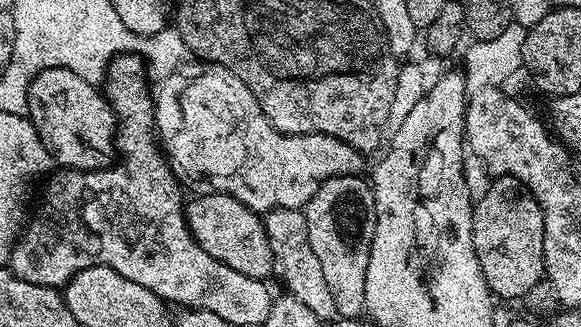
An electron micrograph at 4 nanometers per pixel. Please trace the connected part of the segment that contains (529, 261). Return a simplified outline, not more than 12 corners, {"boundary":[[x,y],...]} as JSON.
{"boundary":[[508,174],[472,207],[482,276],[523,300],[545,277],[542,208]]}

